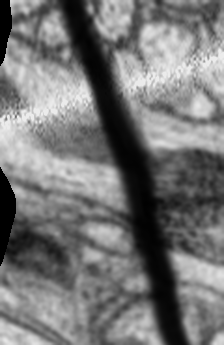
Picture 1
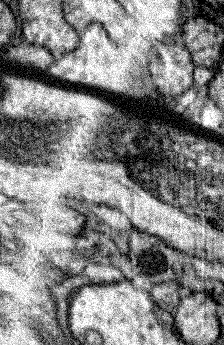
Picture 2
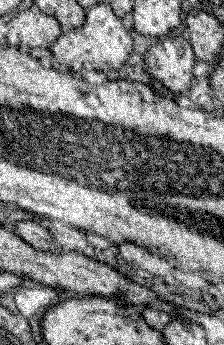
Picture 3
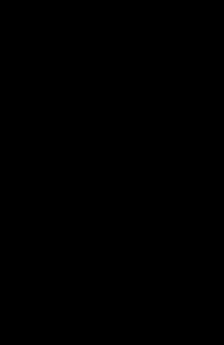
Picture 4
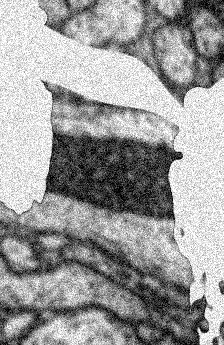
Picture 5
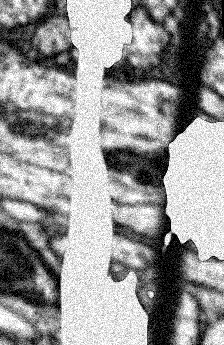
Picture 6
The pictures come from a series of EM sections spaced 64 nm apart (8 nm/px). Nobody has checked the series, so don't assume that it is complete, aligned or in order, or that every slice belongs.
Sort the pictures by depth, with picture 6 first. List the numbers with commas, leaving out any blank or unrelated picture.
6, 1, 2, 3, 5

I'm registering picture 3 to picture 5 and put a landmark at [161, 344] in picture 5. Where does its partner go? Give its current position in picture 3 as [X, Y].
[168, 331]

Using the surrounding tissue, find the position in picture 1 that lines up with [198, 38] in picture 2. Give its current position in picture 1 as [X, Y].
[154, 43]

